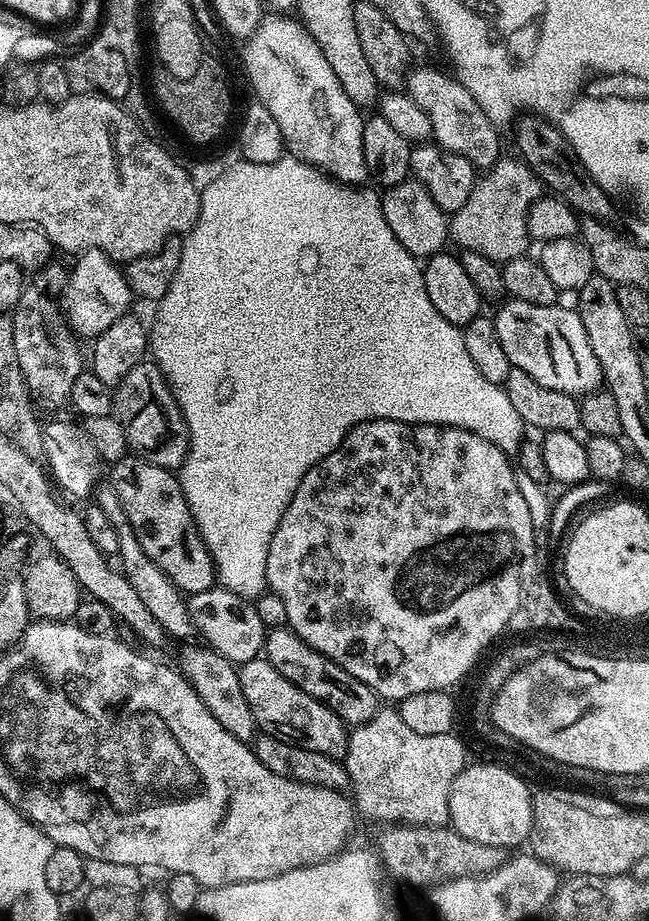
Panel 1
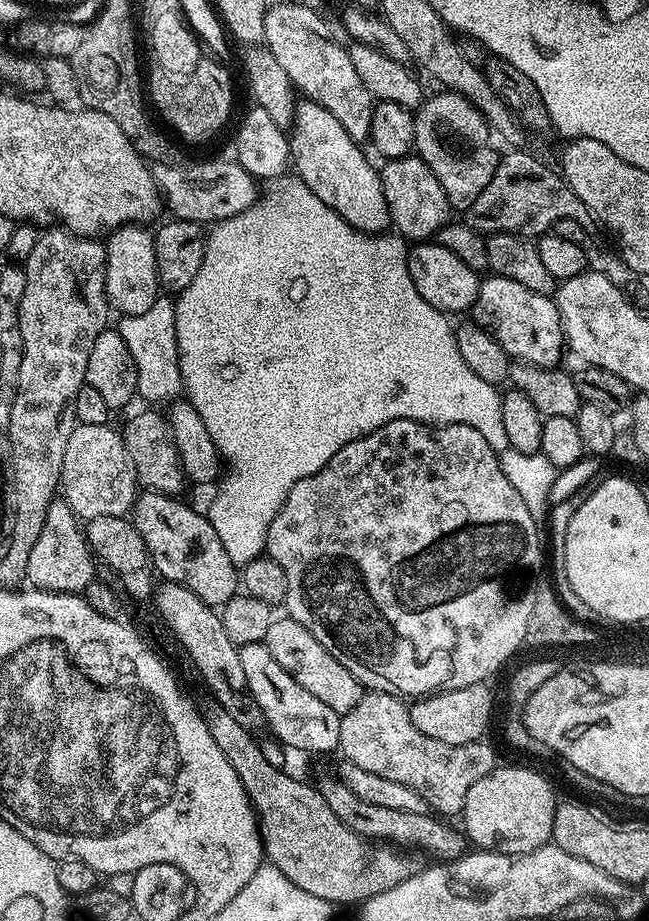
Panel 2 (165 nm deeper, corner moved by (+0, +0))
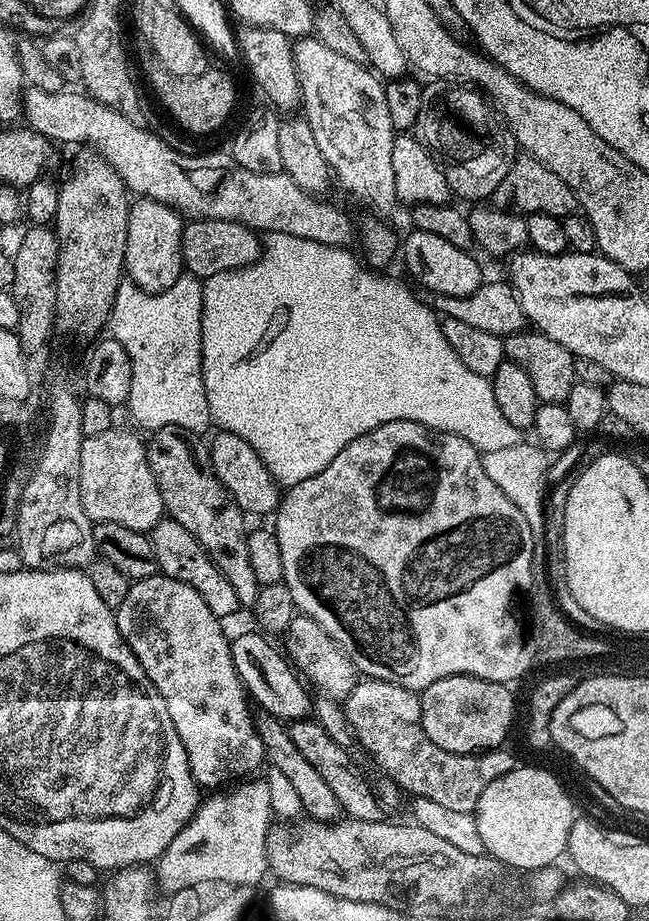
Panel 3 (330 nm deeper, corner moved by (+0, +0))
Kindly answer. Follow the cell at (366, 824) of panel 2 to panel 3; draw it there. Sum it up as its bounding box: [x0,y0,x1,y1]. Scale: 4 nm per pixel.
[287,718,381,820]

